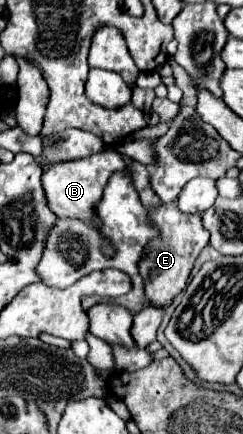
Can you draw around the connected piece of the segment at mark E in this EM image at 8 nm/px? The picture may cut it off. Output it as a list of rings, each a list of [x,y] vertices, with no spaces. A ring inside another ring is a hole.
[[[177,202],[151,208],[147,216],[159,230],[159,236],[145,246],[139,262],[139,274],[145,282],[145,298],[149,298],[149,306],[165,310],[167,306],[171,306],[173,298],[187,286],[187,278],[199,252],[209,244],[209,232],[201,226],[199,214],[185,214],[177,210]]]

